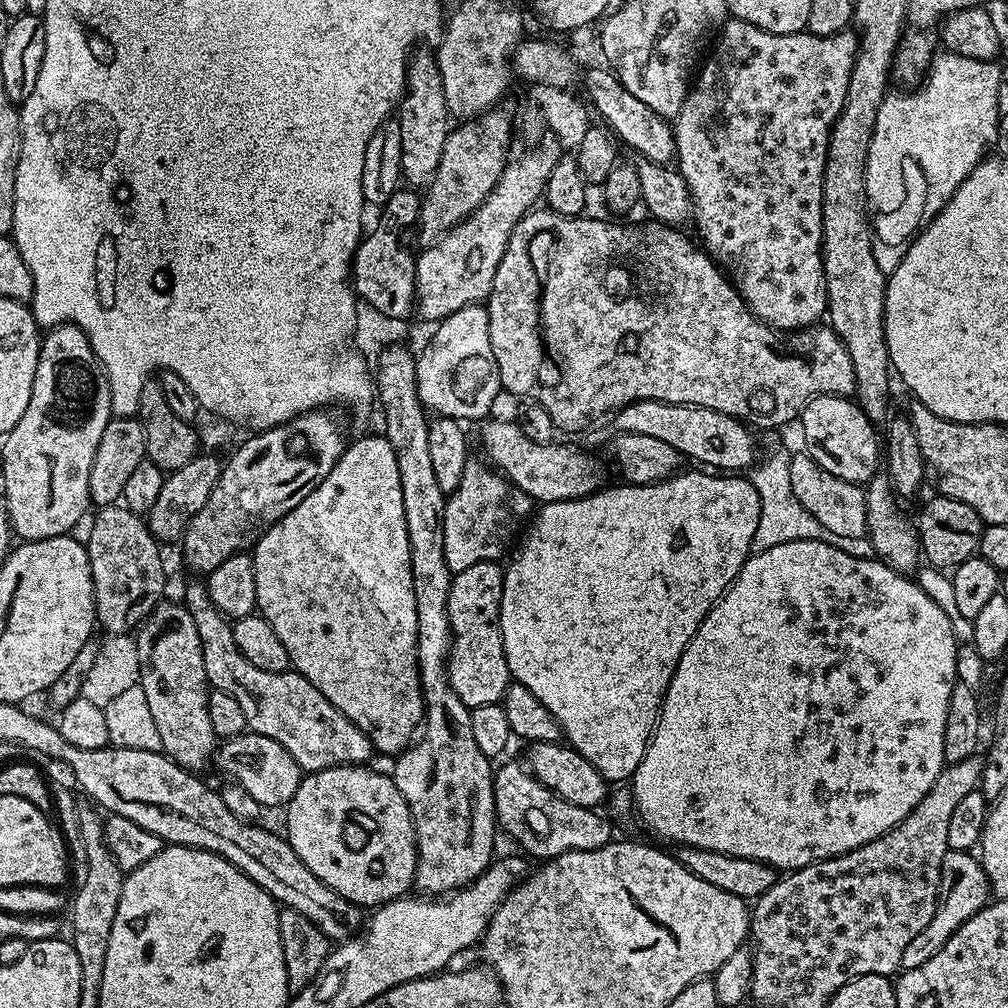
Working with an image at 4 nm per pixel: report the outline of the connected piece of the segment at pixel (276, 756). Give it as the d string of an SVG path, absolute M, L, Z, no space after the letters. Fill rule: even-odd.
M251 730L223 741L218 748L219 760L221 770L228 775L227 779L240 784L246 794L251 794L266 807L287 805L288 800L294 798L294 790L298 790L302 779L302 769L281 744L274 742L274 738L260 736Z

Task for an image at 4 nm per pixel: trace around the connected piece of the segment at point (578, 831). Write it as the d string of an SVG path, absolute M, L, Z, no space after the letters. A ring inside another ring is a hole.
M523 763L504 764L492 777L496 823L508 836L513 836L529 857L551 858L574 850L598 850L613 843L611 819L603 820L599 811L574 806L566 798L558 798L554 790L542 786Z

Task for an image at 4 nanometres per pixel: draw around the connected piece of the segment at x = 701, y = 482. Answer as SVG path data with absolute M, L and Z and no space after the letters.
M696 470L700 472L681 471L675 476L668 477L667 480L660 480L656 484L629 484L620 482L617 488L605 486L598 492L592 492L588 496L579 496L577 500L559 500L558 502L550 502L543 505L531 517L530 523L527 525L528 533L524 536L524 541L520 544L520 553L512 560L512 565L504 568L504 585L502 586L502 602L500 603L500 629L502 630L502 642L506 650L506 662L508 668L512 672L512 680L517 684L526 686L526 690L530 690L530 694L534 694L534 698L538 698L538 702L542 706L546 706L546 710L550 710L550 714L554 714L554 718L560 723L560 731L563 739L578 754L582 754L582 758L586 758L586 762L590 762L590 766L594 766L602 773L604 779L609 782L628 782L631 781L632 775L638 770L638 762L642 762L642 754L646 754L646 746L652 738L652 733L656 727L656 721L660 715L660 706L664 703L664 695L670 686L670 682L674 678L674 670L678 666L678 662L682 658L682 654L686 650L686 646L694 638L694 634L698 630L698 626L706 618L706 614L710 609L720 602L721 596L728 591L736 580L736 576L740 572L740 567L748 559L752 552L752 539L754 538L754 530L758 530L758 518L760 517L760 499L758 498L758 490L754 490L751 479L742 477L740 474L713 474L708 470Z

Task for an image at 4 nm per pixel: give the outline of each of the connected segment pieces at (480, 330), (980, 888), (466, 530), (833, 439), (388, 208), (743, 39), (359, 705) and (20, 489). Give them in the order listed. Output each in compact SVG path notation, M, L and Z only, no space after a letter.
M483 303L462 306L454 314L445 316L435 325L428 345L416 356L417 394L421 406L433 417L445 416L451 420L483 421L488 411L496 404L496 395L501 395L498 362L494 362L494 350L490 350L490 318Z
M949 851L944 855L942 870L940 871L940 894L936 901L936 913L934 918L918 934L918 938L910 941L910 946L906 946L906 951L902 954L901 969L922 966L926 958L934 958L942 946L956 933L959 928L978 910L982 910L985 904L989 903L990 889L988 886L988 875L986 870L980 865L979 859L971 851L954 852Z
M470 458L459 487L445 499L443 549L447 566L455 574L482 561L497 561L516 530L527 521L534 508L532 497L514 487L504 476L483 461Z
M819 396L806 405L798 417L798 425L804 431L804 444L809 456L830 470L838 478L851 484L867 485L877 475L882 464L882 444L876 441L877 425L868 419L855 399L847 396Z
M400 186L383 207L379 209L380 225L372 233L365 235L352 255L350 283L357 297L390 318L408 320L414 312L416 298L416 256L408 249L404 237L404 224L415 225L420 218L421 193L411 192L408 186Z
M729 18L719 30L719 38L720 41L717 42L712 57L705 62L704 69L702 64L694 83L689 87L688 96L682 102L682 110L674 117L675 159L678 161L679 174L685 180L692 197L694 223L696 222L700 227L700 236L704 239L703 247L725 269L732 268L731 275L734 277L734 283L740 291L741 298L746 301L758 319L771 324L777 330L811 328L819 321L816 319L819 316L821 319L828 311L826 274L824 273L824 239L822 238L822 178L832 123L838 118L846 102L852 67L858 51L858 36L852 30L829 36L815 36L813 32L807 30L790 34L774 34L745 20Z
M364 436L345 447L344 453L338 458L334 470L326 474L326 478L290 514L286 514L256 543L251 553L254 562L254 586L256 587L256 607L259 615L282 638L282 646L286 646L288 663L295 671L305 678L329 700L335 708L362 734L372 742L377 753L392 752L399 754L413 743L424 718L424 692L420 689L420 667L416 643L418 642L418 610L414 602L414 582L410 566L410 538L406 530L406 510L402 506L402 478L398 474L398 458L394 458L394 446L390 446L387 436Z
M59 324L43 333L38 370L34 374L34 390L30 390L30 406L26 406L26 414L22 414L18 426L3 437L2 498L6 502L13 533L21 541L67 536L90 509L90 466L94 466L94 450L98 450L102 430L106 430L114 418L112 391L108 383L104 369L92 352L88 335L81 328L73 324Z

